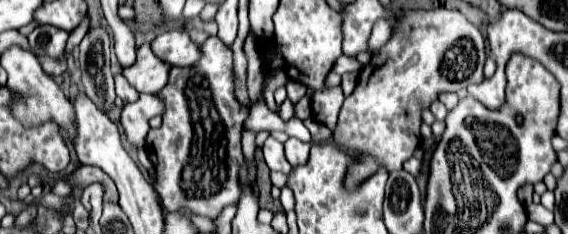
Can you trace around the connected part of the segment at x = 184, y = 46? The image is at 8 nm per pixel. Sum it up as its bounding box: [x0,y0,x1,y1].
[152,32,202,66]

